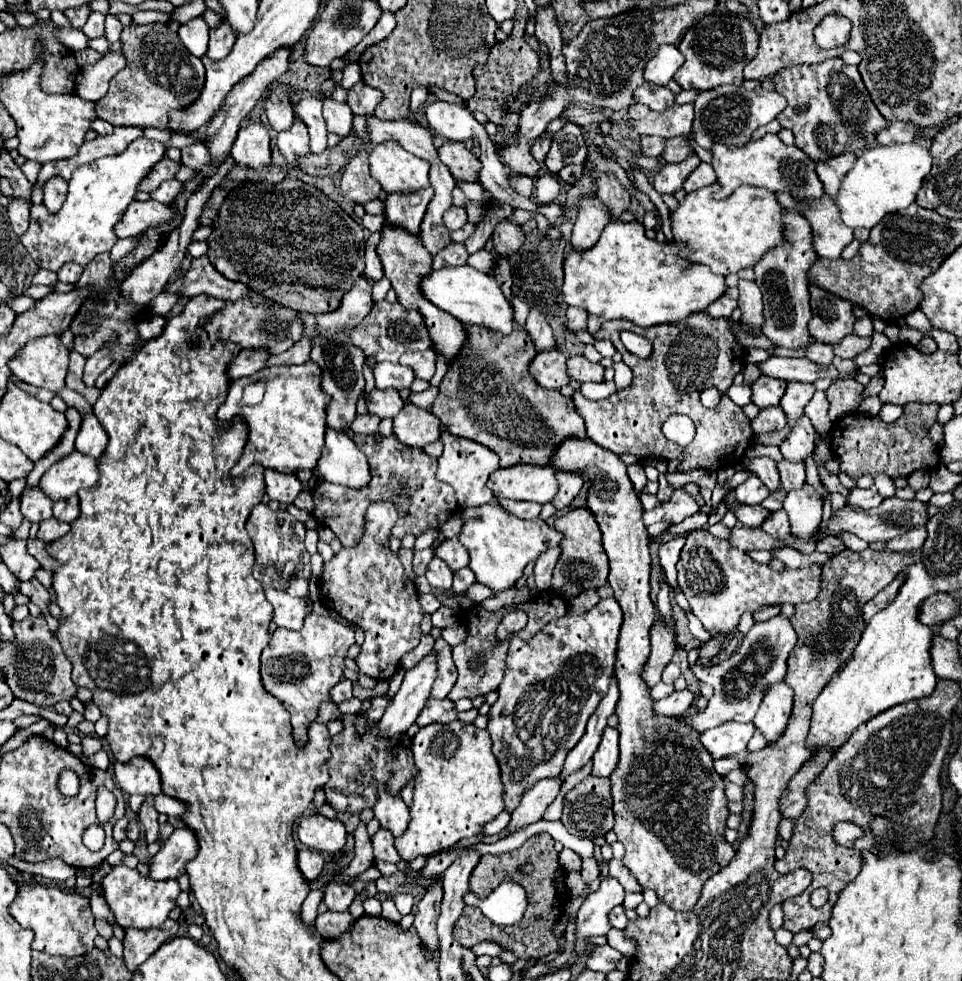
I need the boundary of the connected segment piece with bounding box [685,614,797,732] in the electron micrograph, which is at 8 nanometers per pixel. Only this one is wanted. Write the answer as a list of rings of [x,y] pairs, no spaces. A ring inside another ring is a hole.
[[[777,614],[765,622],[757,622],[741,640],[735,654],[731,654],[725,662],[713,664],[713,666],[699,666],[695,664],[691,670],[701,680],[713,686],[713,696],[707,702],[707,708],[703,712],[685,716],[685,724],[691,726],[695,732],[705,732],[709,728],[715,728],[725,722],[753,722],[753,716],[759,710],[763,692],[771,684],[777,684],[787,674],[787,658],[789,652],[795,648],[797,634],[793,630],[793,624],[787,616]],[[755,656],[761,656],[763,664],[755,664]]]

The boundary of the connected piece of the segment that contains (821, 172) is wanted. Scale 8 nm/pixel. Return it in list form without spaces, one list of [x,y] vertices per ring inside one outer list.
[[[843,152],[841,156],[829,158],[825,162],[815,162],[815,172],[817,172],[819,180],[823,182],[825,194],[835,198],[835,192],[837,192],[841,180],[843,180],[843,176],[851,170],[853,164],[855,164],[853,152]]]

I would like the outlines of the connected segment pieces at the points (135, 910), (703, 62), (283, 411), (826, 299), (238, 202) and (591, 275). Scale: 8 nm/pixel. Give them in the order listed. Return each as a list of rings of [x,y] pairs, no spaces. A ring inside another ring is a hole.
[[[119,864],[119,866],[113,866],[113,870],[103,878],[101,892],[119,926],[123,928],[133,926],[139,930],[147,930],[147,928],[161,928],[169,912],[175,908],[181,888],[177,880],[165,880],[155,884],[153,880],[147,880],[145,876],[141,876],[135,868],[127,868]]]
[[[709,14],[697,20],[683,36],[679,50],[685,56],[685,64],[675,72],[673,80],[683,90],[713,90],[721,84],[743,84],[743,68],[755,56],[759,46],[759,36],[755,26],[735,14]]]
[[[307,360],[301,366],[277,366],[271,370],[261,370],[259,374],[233,380],[227,390],[225,402],[219,406],[219,420],[231,422],[239,416],[247,424],[249,436],[243,448],[243,456],[237,466],[231,470],[231,476],[243,474],[251,464],[261,464],[277,472],[293,474],[303,468],[315,468],[325,444],[325,406],[331,400],[323,390],[319,390],[321,368]],[[265,380],[265,398],[259,406],[239,408],[243,386],[249,382]]]
[[[809,284],[811,294],[811,312],[809,332],[819,342],[837,344],[841,338],[853,332],[855,316],[851,312],[851,302],[839,296],[833,296],[817,284]]]
[[[259,180],[241,182],[223,200],[211,228],[207,258],[217,272],[227,280],[247,284],[251,290],[295,312],[317,314],[335,310],[347,288],[351,288],[351,282],[363,274],[365,240],[361,224],[345,214],[339,204],[327,198],[319,188],[301,180],[285,180],[279,184]]]
[[[639,220],[629,224],[609,222],[593,248],[583,252],[569,250],[565,254],[563,300],[569,306],[587,310],[587,328],[591,334],[597,332],[599,324],[615,318],[627,318],[641,328],[679,322],[691,312],[705,310],[727,290],[723,276],[695,262],[685,270],[681,268],[685,262],[679,256],[677,244],[649,240]]]

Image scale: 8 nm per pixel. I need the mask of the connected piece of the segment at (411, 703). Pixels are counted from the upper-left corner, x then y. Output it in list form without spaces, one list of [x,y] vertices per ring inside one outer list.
[[[431,652],[415,668],[407,670],[399,692],[395,694],[393,702],[385,708],[385,714],[377,724],[379,738],[393,738],[397,734],[407,732],[407,728],[415,722],[415,718],[423,710],[433,680],[435,680],[435,654]]]

